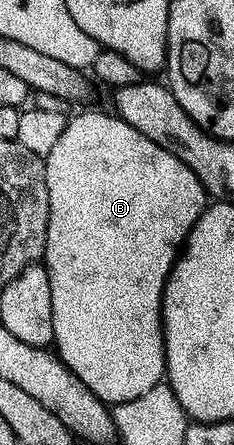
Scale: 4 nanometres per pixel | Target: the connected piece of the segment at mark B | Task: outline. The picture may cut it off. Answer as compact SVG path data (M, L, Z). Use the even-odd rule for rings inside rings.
M84 111L81 115L74 115L68 119L62 137L58 137L54 149L50 149L50 153L44 159L46 189L50 193L50 217L42 263L47 267L50 277L50 297L54 313L54 351L82 381L82 385L89 387L103 403L115 405L134 401L134 397L142 397L142 393L150 393L150 389L154 389L165 378L164 321L162 318L164 286L168 280L168 274L176 265L177 256L185 244L185 239L188 238L192 227L205 211L206 192L202 181L181 159L174 158L169 151L161 151L157 143L133 131L126 120L112 113L107 115L104 111Z

